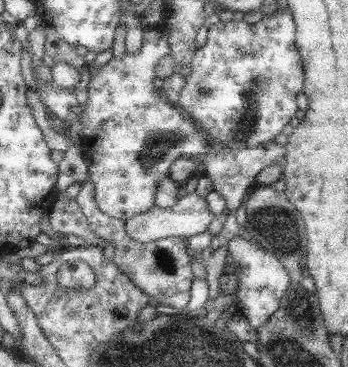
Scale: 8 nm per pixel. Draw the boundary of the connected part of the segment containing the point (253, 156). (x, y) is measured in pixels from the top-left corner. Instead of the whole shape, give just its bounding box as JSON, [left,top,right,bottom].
[34,28,285,252]

